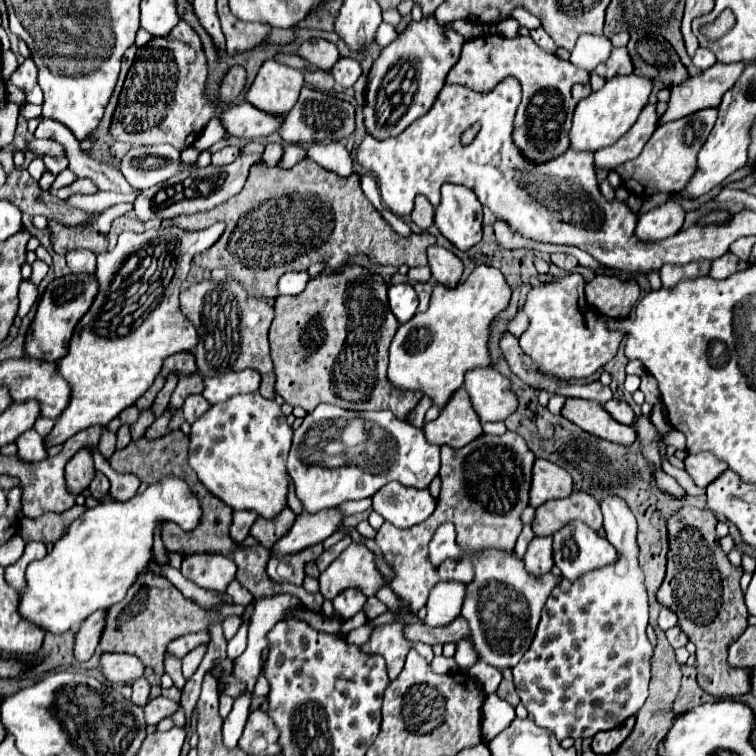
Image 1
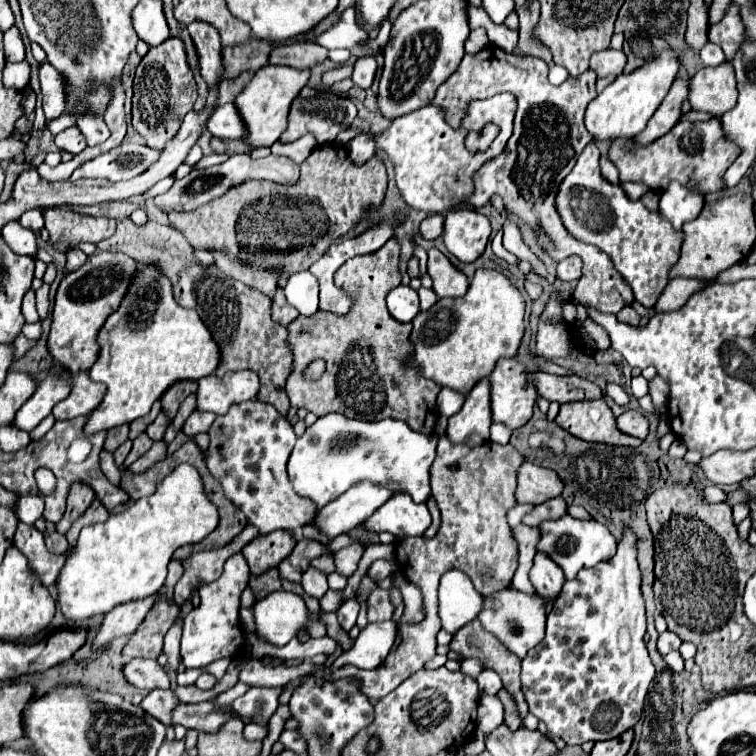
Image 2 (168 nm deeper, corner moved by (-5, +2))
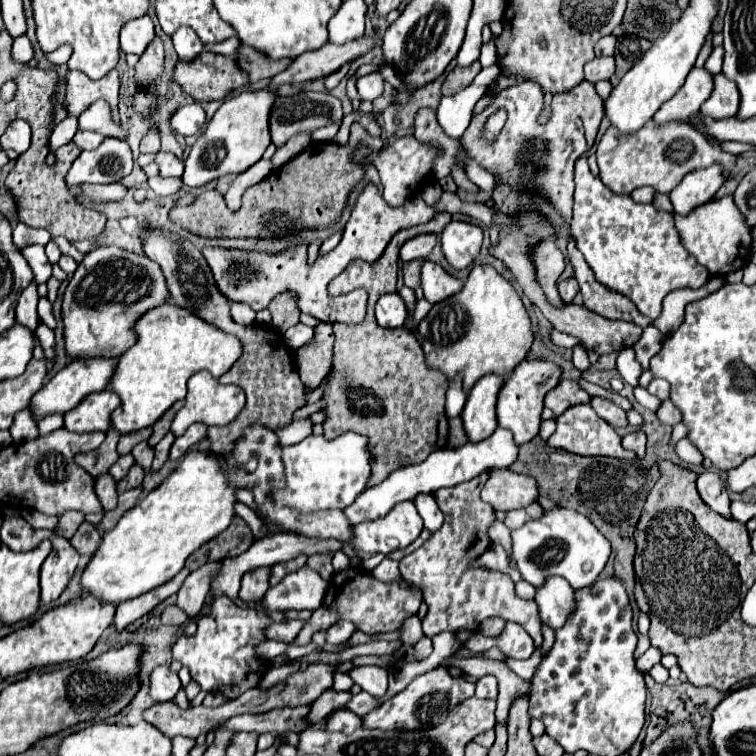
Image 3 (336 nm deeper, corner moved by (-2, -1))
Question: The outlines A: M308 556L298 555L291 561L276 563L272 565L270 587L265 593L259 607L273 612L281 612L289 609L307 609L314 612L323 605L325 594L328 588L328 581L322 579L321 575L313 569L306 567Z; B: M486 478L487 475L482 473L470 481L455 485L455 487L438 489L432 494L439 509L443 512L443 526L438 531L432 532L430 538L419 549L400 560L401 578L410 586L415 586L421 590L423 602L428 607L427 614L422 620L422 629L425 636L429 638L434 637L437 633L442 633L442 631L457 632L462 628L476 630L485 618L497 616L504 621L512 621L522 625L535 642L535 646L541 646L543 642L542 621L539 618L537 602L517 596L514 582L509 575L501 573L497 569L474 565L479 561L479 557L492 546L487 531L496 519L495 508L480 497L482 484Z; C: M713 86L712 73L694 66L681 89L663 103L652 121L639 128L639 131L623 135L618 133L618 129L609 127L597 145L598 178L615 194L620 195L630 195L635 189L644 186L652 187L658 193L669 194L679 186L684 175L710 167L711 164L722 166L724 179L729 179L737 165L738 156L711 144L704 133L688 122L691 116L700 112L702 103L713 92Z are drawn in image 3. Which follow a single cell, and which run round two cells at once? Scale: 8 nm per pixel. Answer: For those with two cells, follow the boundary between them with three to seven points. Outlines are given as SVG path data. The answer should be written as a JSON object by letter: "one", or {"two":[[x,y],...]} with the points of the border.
{"A":{"two":[[305,566],[291,571],[278,583],[270,586]]},"B":"one","C":{"two":[[652,120],[659,124],[679,119],[687,121]]}}

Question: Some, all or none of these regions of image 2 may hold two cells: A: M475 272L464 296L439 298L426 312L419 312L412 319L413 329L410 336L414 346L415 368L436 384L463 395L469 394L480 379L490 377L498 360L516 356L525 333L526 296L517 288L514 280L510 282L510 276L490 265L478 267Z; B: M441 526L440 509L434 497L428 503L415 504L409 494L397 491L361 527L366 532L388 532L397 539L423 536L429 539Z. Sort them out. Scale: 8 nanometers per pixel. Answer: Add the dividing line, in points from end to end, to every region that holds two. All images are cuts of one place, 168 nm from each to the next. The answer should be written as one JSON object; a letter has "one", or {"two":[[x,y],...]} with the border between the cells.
{"A":"one","B":{"two":[[427,503],[426,506],[431,522],[423,532],[423,535]]}}

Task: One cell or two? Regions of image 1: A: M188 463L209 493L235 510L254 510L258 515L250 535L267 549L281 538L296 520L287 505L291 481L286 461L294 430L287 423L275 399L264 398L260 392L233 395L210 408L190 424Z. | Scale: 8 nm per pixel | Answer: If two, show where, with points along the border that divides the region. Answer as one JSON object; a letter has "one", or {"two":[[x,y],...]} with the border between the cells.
{"A":{"two":[[286,505],[272,517],[258,516]]}}

